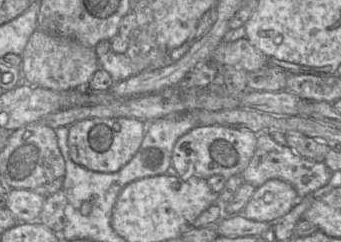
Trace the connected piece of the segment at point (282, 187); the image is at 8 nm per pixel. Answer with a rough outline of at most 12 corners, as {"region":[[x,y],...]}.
{"region":[[279,179],[255,189],[242,212],[274,223],[295,206],[296,190]]}

